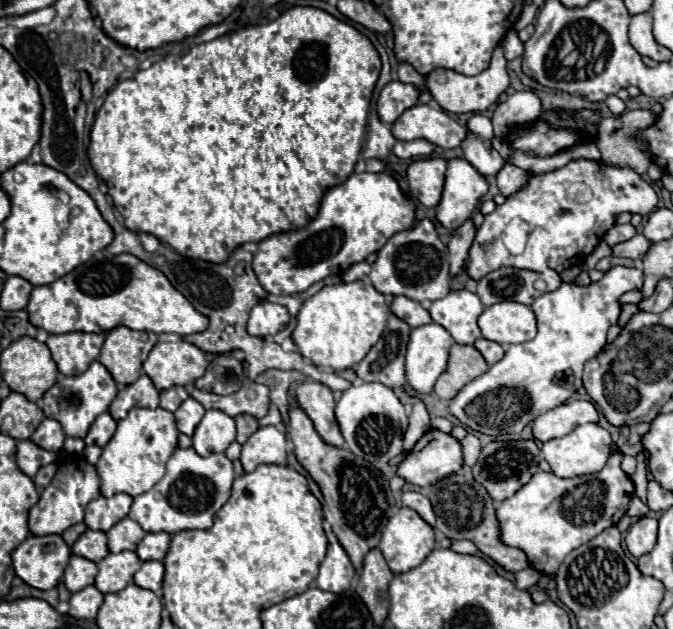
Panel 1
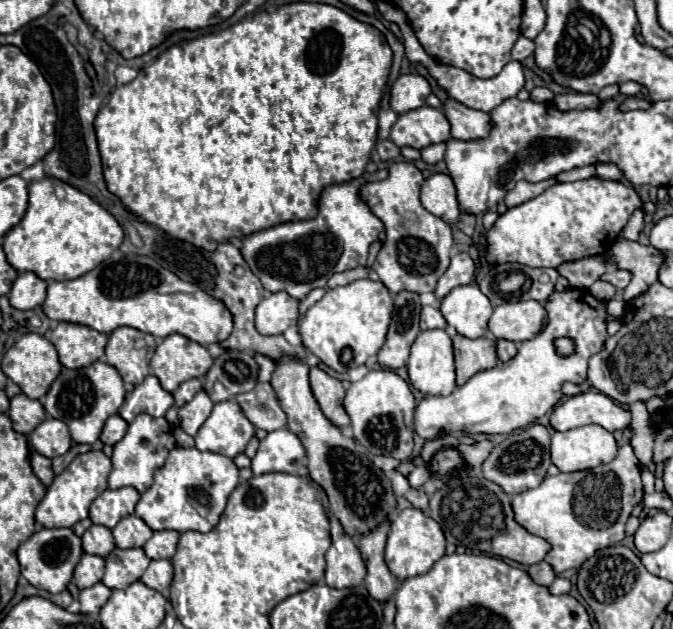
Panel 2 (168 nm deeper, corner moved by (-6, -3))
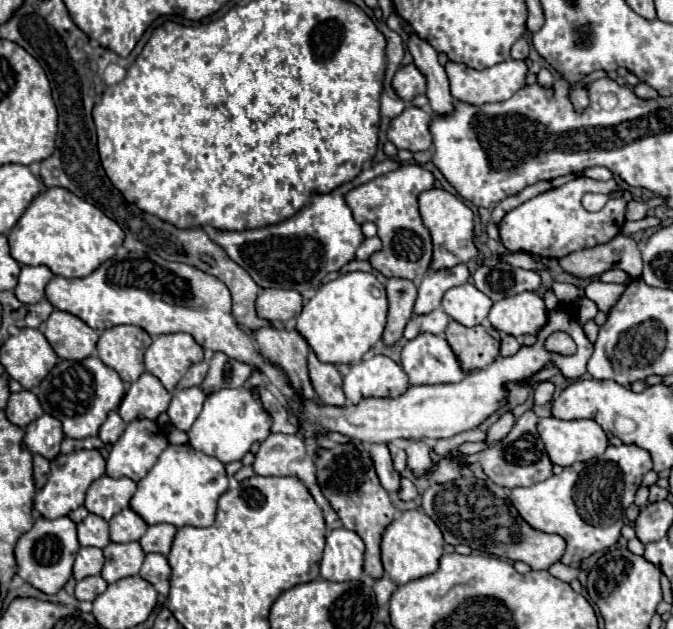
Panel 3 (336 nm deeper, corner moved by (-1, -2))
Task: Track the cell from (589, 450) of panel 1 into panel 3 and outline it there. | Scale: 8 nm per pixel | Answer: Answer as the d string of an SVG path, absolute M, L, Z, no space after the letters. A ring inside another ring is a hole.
M541 417L537 431L545 443L549 459L561 467L589 461L607 449L605 431L591 419L563 421L557 417Z

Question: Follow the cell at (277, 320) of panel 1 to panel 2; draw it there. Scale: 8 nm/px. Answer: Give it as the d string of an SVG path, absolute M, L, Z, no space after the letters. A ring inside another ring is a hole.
M276 292L264 298L256 308L256 328L264 336L282 334L298 322L298 300L286 292Z

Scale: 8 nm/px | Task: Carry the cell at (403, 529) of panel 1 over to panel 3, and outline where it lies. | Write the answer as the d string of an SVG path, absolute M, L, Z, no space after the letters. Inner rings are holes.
M419 509L403 511L383 533L381 543L381 559L385 575L397 585L405 585L413 579L431 575L439 567L439 559L443 555L443 535L441 529L433 523L429 515Z

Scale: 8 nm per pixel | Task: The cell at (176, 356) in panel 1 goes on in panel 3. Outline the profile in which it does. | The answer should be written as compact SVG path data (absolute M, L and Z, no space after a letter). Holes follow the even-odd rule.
M169 333L153 339L145 351L145 369L173 393L185 371L203 359L201 345L187 333Z

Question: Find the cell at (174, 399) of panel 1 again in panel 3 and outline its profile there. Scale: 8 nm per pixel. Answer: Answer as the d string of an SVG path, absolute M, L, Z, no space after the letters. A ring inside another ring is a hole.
M201 361L201 363L195 363L193 367L189 367L189 371L183 375L183 379L179 381L177 387L193 387L193 385L201 385L205 375L207 375L207 361Z

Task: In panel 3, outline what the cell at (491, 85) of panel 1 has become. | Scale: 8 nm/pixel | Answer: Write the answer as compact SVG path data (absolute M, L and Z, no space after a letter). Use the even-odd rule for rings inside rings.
M515 59L497 63L483 71L465 67L463 63L447 61L445 71L447 71L449 83L451 83L451 95L455 99L471 103L471 105L483 105L483 103L491 103L491 101L507 101L515 91L519 91L525 85L525 77L527 77L525 61L515 61Z

